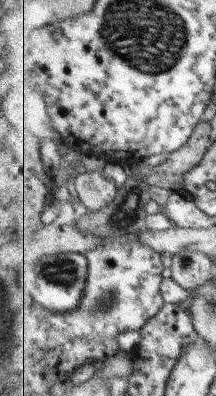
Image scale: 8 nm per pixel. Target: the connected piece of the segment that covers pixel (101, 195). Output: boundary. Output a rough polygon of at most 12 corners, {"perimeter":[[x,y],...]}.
{"perimeter":[[83,172],[74,195],[88,211],[101,210],[119,194],[103,172]]}

